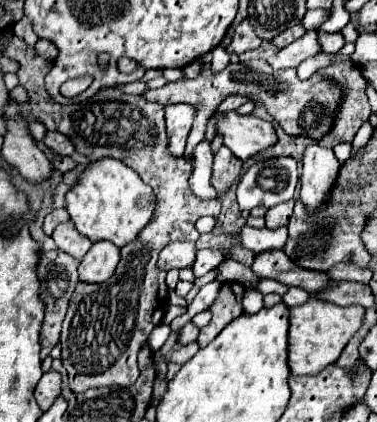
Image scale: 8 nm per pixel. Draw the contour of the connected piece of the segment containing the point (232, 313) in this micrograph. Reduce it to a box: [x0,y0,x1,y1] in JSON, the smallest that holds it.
[198,281,244,347]

